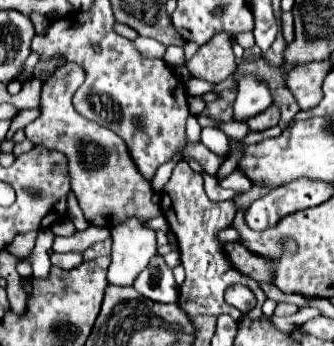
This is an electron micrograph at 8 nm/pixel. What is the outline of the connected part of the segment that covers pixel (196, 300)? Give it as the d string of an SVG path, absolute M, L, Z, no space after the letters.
M181 161L161 191L161 207L165 211L165 219L171 227L171 231L177 237L177 249L181 255L181 265L185 267L185 275L187 275L183 285L179 287L177 305L181 309L185 309L189 315L213 315L213 317L231 315L233 319L239 321L243 317L243 313L239 309L227 305L223 299L223 293L229 287L239 283L245 287L251 287L251 291L257 297L255 309L245 313L245 317L259 319L263 315L261 305L265 301L265 293L261 291L257 281L241 275L239 271L235 271L229 265L229 261L225 259L225 253L223 253L223 245L217 241L217 233L233 221L233 215L235 215L233 201L223 201L223 203L209 201L209 197L205 195L201 173L191 171L191 167L185 161Z

